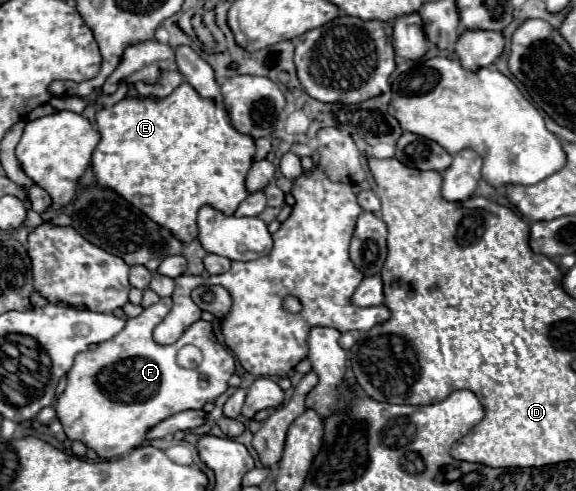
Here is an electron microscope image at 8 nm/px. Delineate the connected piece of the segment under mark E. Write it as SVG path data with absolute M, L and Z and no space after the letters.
M182 82L166 98L124 98L110 108L100 108L96 112L96 126L100 144L92 152L92 170L98 182L118 190L132 206L160 226L166 226L184 244L198 236L196 214L204 204L232 216L248 196L246 174L254 162L254 140L238 134L230 126L226 110L214 100L202 98L188 82Z

